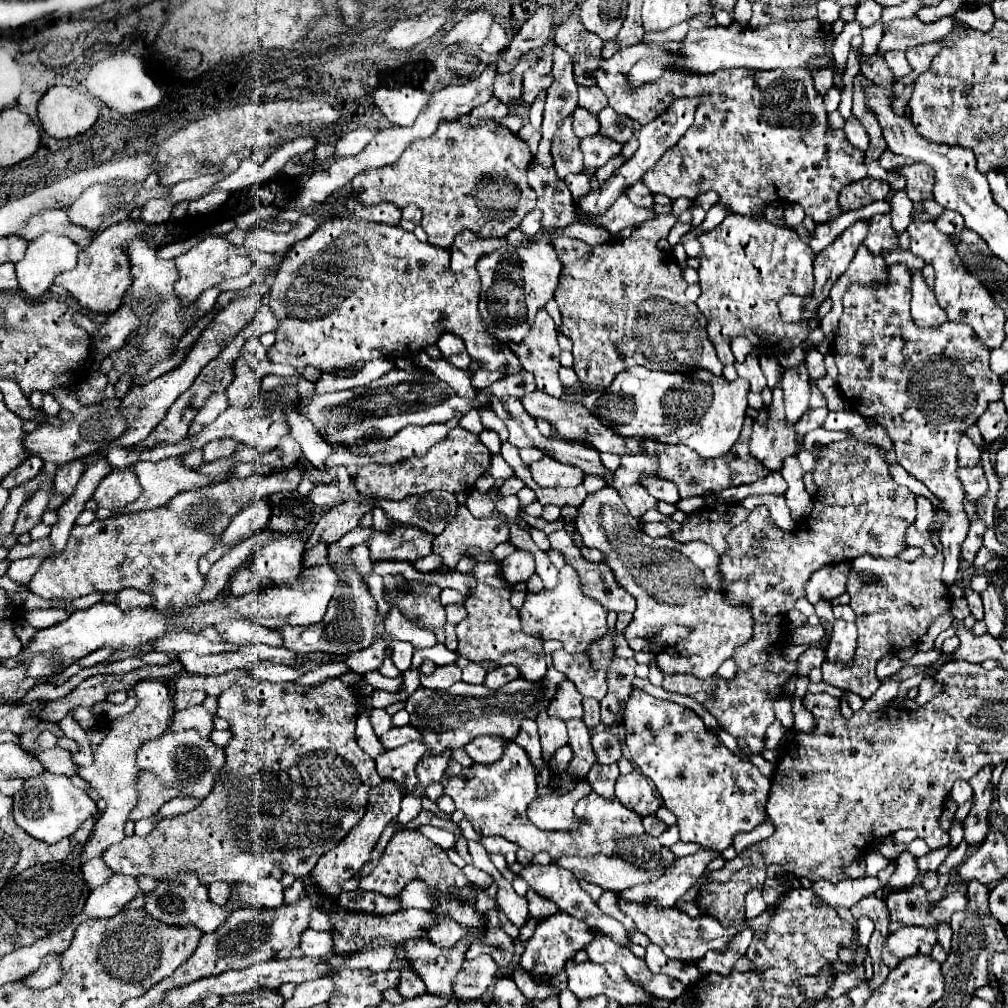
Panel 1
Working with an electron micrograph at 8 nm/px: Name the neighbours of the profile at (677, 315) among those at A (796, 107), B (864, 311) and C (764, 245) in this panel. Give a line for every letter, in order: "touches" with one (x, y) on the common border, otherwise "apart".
A: touches (681, 197)
B: apart
C: touches (699, 293)

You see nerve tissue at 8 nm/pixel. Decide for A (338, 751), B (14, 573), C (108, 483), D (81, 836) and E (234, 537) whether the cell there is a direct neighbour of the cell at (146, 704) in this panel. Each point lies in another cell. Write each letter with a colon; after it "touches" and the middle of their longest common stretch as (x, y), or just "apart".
A: touches (112, 844)
B: apart
C: apart
D: touches (92, 830)
E: apart

